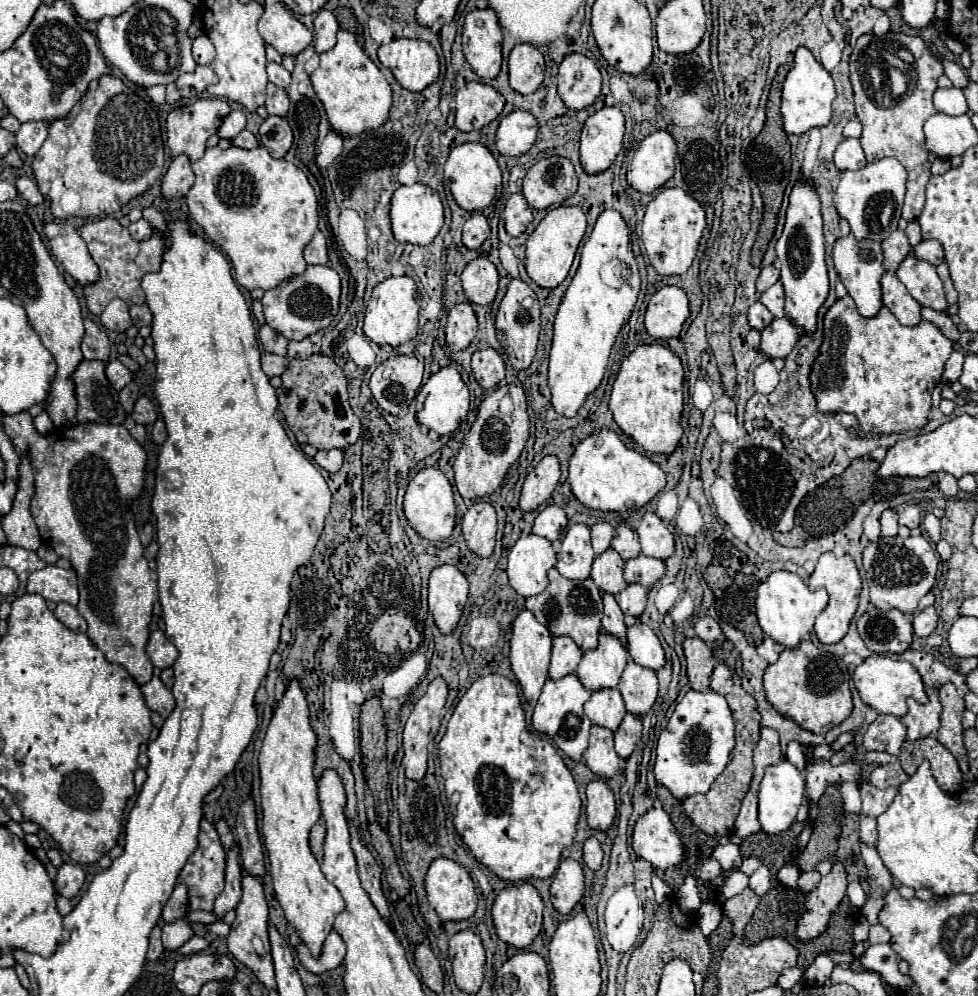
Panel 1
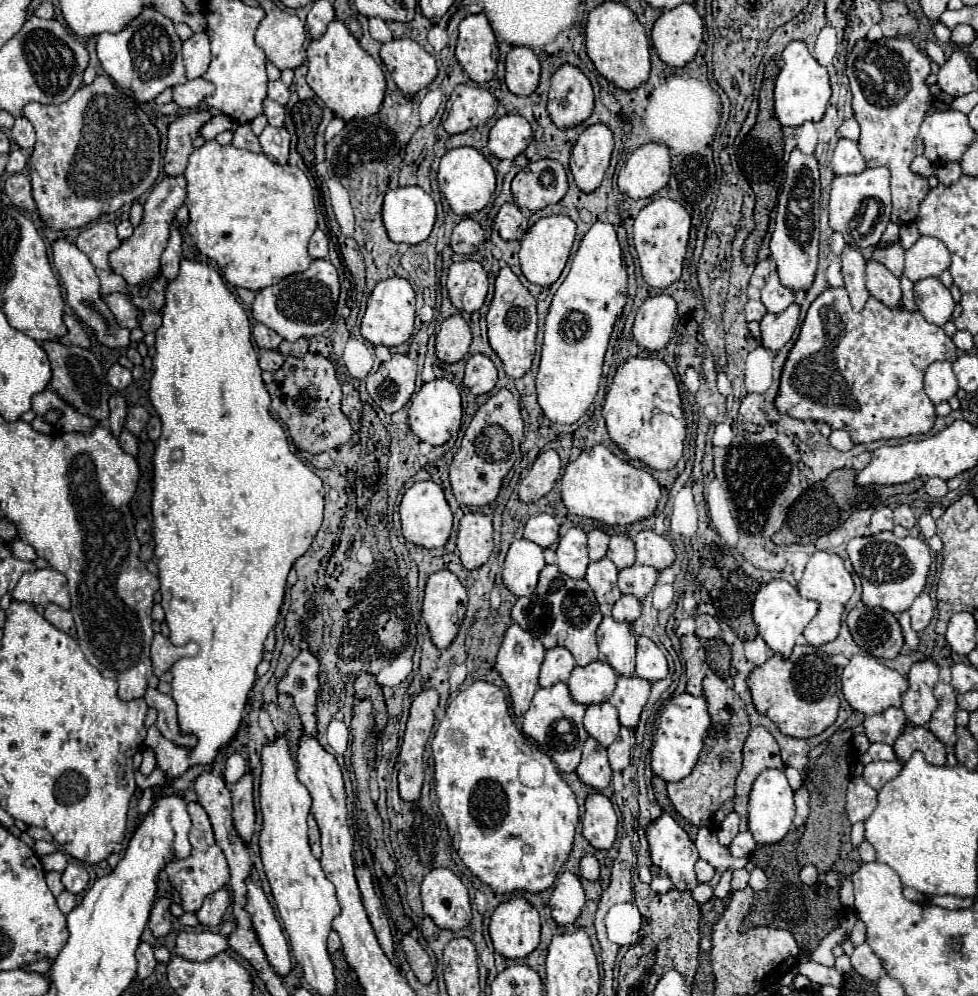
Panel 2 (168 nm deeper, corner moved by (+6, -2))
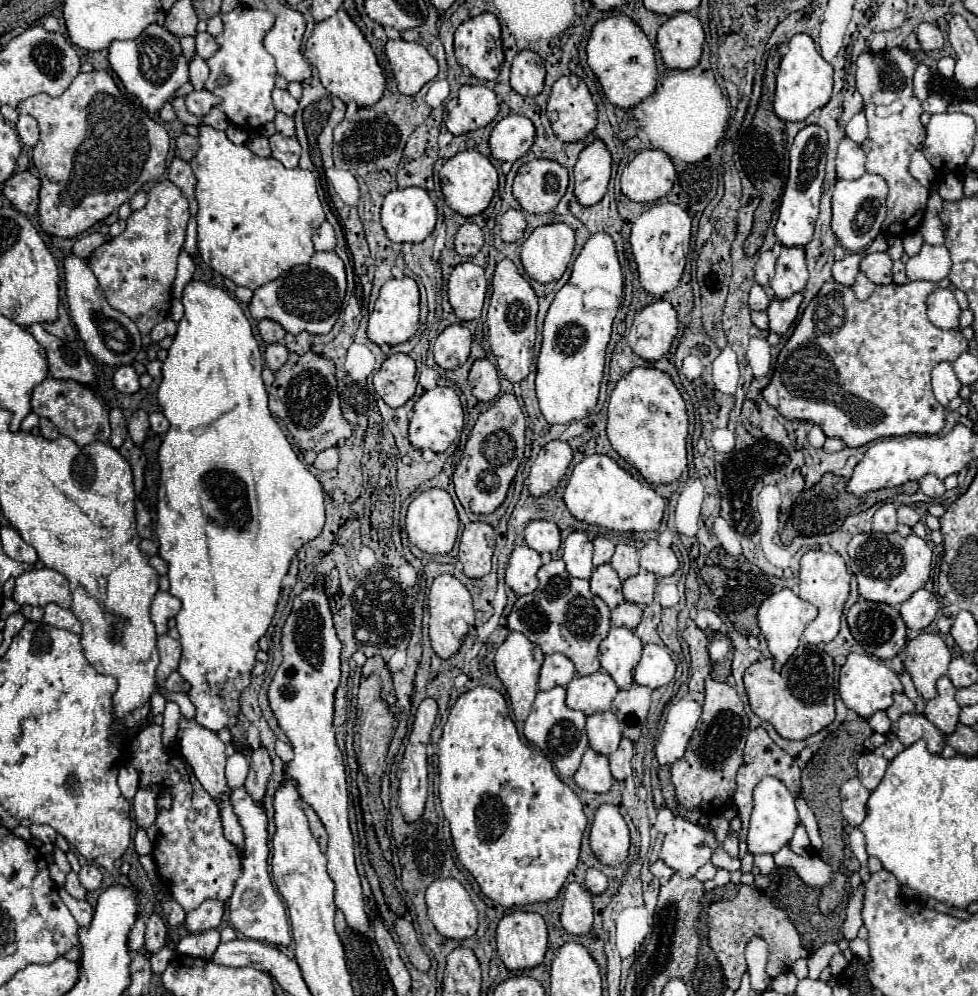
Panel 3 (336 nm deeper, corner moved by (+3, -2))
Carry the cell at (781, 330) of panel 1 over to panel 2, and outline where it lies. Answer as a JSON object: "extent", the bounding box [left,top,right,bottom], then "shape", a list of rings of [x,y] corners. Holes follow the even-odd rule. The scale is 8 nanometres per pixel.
{"extent":[761,305,799,351],"shape":[[[789,305],[781,313],[767,313],[761,319],[761,343],[771,349],[779,351],[787,341],[791,341],[793,331],[799,319],[799,305]]]}

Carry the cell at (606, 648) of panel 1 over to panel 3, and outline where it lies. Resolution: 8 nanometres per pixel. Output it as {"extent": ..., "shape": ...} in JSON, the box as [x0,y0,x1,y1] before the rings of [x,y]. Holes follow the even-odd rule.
{"extent":[566,671,618,715],"shape":[[[596,671],[592,675],[580,677],[576,675],[566,687],[566,705],[572,709],[580,709],[586,715],[608,711],[614,695],[618,693],[618,685],[606,671]]]}

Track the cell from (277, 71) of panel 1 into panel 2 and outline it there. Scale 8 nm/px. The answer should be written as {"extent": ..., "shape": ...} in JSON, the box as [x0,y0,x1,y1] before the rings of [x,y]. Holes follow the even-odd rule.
{"extent":[269,81,289,105],"shape":[[[269,81],[269,97],[281,105],[287,105],[289,89],[283,85],[283,81]]]}

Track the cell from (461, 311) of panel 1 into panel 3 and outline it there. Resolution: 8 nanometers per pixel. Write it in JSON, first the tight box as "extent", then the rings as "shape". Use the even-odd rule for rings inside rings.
{"extent":[434,323,472,369],"shape":[[[462,323],[448,325],[434,341],[434,361],[442,369],[456,369],[466,363],[470,355],[472,335]]]}

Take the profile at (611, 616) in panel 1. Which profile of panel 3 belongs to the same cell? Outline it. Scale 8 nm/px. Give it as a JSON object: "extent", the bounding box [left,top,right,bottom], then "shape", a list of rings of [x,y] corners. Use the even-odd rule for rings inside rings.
{"extent":[600,627,642,689],"shape":[[[610,627],[608,637],[600,643],[600,665],[620,689],[632,685],[634,667],[640,661],[642,641],[628,627]]]}

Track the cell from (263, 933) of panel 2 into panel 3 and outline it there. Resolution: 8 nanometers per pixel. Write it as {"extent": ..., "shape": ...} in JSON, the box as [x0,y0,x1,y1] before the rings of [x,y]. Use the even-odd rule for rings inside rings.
{"extent":[228,787,292,945],"shape":[[[238,787],[232,791],[232,805],[234,813],[238,815],[240,825],[244,827],[246,835],[246,853],[242,859],[242,875],[236,881],[234,893],[228,899],[228,911],[230,911],[230,921],[232,927],[238,929],[244,937],[256,939],[268,945],[290,945],[292,935],[290,935],[290,925],[284,909],[282,897],[274,891],[274,885],[268,877],[268,821],[264,815],[262,805],[254,803],[252,797],[244,791],[244,787]]]}

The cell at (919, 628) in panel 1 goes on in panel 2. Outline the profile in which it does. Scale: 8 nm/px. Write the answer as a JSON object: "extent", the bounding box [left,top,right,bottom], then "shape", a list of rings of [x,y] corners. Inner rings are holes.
{"extent":[909,593,933,631],"shape":[[[921,593],[915,603],[909,607],[909,615],[911,615],[911,627],[913,631],[921,631],[929,625],[931,617],[933,617],[933,601],[927,593]]]}

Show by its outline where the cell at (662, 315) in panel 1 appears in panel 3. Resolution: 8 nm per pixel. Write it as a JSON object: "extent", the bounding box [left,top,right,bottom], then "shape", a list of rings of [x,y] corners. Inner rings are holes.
{"extent":[628,301,678,361],"shape":[[[668,301],[646,305],[628,331],[628,345],[646,361],[658,361],[670,349],[678,333],[676,311]]]}

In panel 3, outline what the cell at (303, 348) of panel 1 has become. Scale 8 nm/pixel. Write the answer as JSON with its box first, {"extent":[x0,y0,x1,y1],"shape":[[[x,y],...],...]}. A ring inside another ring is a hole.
{"extent":[284,333,312,355],"shape":[[[286,333],[286,339],[284,339],[284,345],[288,347],[288,351],[296,353],[296,355],[304,355],[306,351],[310,351],[310,345],[312,345],[312,335],[310,333],[300,333],[300,335],[292,335],[292,333]]]}

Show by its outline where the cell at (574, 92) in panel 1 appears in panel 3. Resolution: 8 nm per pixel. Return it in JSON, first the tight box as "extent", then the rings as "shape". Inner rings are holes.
{"extent":[548,75,596,141],"shape":[[[576,75],[560,77],[550,91],[548,119],[562,141],[580,141],[596,125],[596,103],[586,83]]]}

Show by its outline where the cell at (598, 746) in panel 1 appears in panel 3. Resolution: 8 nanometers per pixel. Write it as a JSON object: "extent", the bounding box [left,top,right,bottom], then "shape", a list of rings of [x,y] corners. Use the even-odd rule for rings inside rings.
{"extent":[574,747,614,793],"shape":[[[588,747],[582,757],[582,763],[574,775],[574,781],[584,791],[606,793],[614,781],[610,767],[608,767],[608,757]]]}

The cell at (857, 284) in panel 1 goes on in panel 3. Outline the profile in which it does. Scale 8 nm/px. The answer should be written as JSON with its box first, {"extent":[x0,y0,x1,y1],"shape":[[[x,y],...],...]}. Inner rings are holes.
{"extent":[852,271,876,301],"shape":[[[860,271],[860,273],[858,273],[858,277],[856,277],[856,283],[852,285],[852,291],[856,293],[856,297],[858,297],[860,301],[866,301],[866,299],[872,295],[874,287],[876,287],[876,285],[874,285],[874,283],[870,283],[870,281],[868,281],[868,277]]]}

